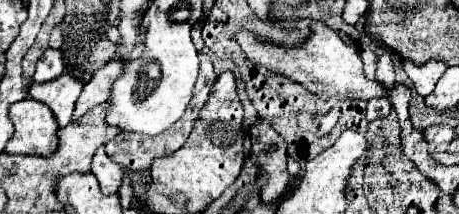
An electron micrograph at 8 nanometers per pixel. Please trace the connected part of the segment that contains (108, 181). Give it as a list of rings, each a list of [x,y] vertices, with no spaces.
[[[99,147],[93,155],[93,161],[91,161],[91,171],[93,175],[97,177],[99,185],[101,185],[101,191],[103,193],[115,193],[121,185],[121,179],[125,175],[123,167],[119,167],[119,163],[115,163],[107,153],[105,153],[105,147]]]

